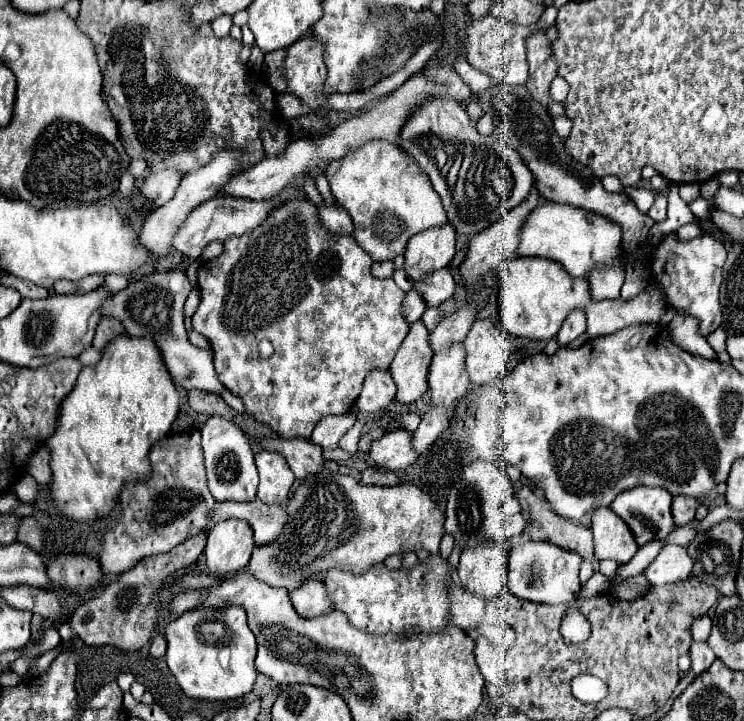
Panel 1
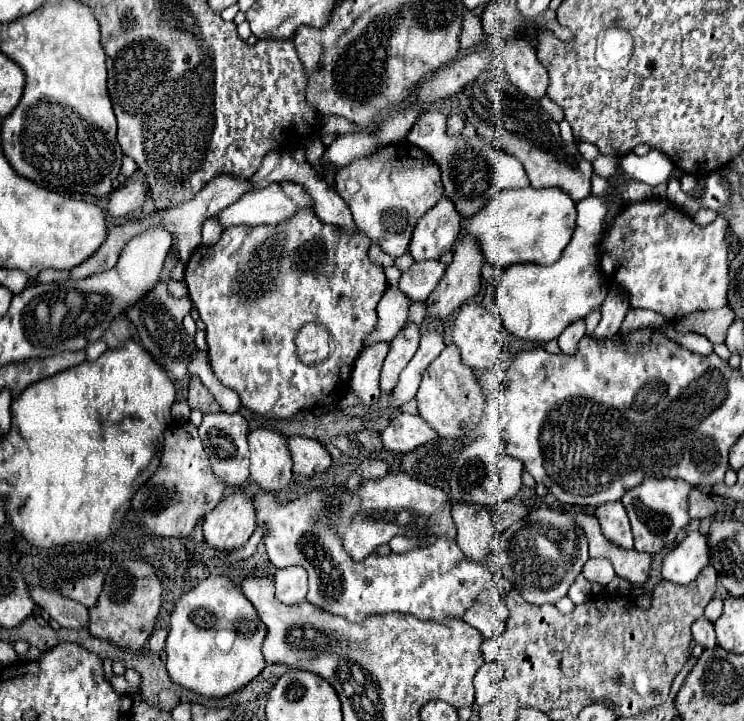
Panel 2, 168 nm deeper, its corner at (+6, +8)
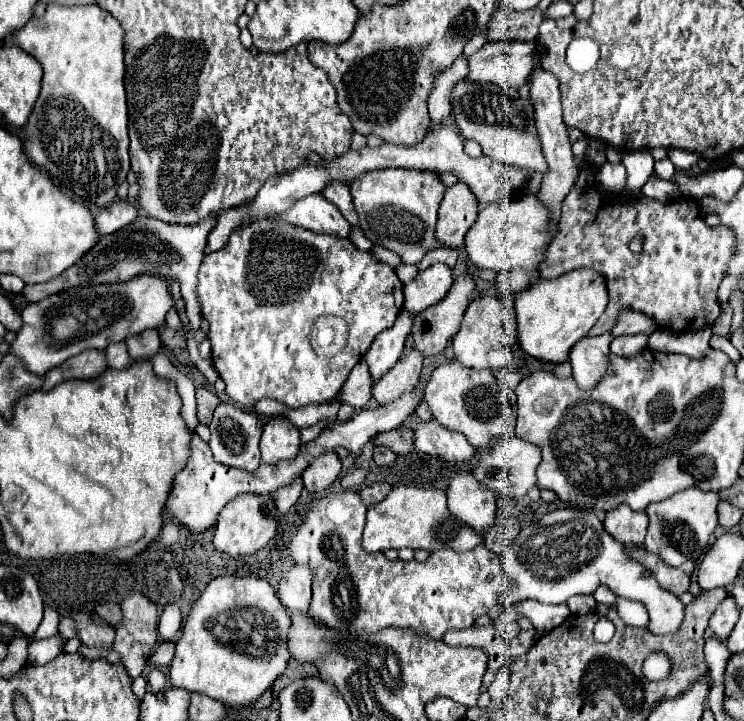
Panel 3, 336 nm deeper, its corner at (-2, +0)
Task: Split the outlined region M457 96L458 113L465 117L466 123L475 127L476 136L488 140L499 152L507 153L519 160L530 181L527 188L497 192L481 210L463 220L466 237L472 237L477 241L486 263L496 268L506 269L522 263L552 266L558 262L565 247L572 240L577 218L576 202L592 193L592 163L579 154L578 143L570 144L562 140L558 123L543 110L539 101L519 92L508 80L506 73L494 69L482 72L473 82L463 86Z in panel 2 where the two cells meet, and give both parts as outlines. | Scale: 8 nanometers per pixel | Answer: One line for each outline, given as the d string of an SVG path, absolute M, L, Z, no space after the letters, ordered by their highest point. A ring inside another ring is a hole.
M494 69L482 72L473 82L463 86L457 96L458 113L465 117L466 123L475 127L476 136L488 140L495 149L499 149L499 152L507 153L519 160L532 188L560 188L567 192L575 203L591 195L591 175L594 175L592 163L579 154L578 143L570 144L562 140L558 123L543 110L539 101L519 92L518 88L508 80L506 73Z
M560 188L506 189L497 192L485 206L463 220L466 237L472 237L487 264L510 268L515 264L534 263L552 266L561 258L572 240L577 218L576 203Z

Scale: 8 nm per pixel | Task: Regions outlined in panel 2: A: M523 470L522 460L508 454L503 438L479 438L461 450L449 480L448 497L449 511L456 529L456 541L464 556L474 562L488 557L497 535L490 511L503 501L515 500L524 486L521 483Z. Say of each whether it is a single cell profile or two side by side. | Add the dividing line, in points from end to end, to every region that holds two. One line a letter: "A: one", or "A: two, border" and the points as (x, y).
A: two, border (449, 501), (476, 502), (490, 510)

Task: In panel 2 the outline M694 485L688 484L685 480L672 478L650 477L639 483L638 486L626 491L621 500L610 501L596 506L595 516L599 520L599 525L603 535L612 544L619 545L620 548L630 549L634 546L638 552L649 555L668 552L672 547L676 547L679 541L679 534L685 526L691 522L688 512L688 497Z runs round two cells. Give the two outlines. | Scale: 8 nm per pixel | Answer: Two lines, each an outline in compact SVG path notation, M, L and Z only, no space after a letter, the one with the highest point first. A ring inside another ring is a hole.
M650 477L626 491L621 502L628 514L635 550L656 555L676 547L678 535L692 520L688 512L688 497L693 488L694 485L685 480Z
M621 500L600 504L596 506L594 513L607 540L619 545L620 548L632 548L634 536L628 514Z

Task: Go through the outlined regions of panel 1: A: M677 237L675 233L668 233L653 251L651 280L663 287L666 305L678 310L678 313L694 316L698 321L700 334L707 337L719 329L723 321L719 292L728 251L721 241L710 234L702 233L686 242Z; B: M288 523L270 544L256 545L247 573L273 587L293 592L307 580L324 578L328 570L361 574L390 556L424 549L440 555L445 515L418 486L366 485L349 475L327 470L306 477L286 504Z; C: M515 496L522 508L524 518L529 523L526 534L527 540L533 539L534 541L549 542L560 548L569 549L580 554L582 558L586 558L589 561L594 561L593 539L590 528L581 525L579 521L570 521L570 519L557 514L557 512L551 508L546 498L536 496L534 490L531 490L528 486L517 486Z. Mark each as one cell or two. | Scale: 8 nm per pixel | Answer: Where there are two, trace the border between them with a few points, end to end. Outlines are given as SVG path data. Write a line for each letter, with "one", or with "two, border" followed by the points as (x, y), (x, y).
A: one
B: one
C: one

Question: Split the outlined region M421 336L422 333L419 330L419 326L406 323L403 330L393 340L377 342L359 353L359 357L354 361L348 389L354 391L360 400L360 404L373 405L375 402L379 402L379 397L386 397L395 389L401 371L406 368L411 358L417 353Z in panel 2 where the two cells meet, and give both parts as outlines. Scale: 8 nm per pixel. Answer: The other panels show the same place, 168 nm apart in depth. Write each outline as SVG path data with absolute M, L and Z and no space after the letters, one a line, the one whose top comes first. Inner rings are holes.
M406 323L403 330L390 341L390 350L383 361L380 372L380 390L383 396L388 396L395 389L401 371L417 353L421 336L419 326Z
M381 341L368 346L354 361L348 389L352 389L360 404L373 405L383 394L380 390L382 364L390 350L390 341Z

